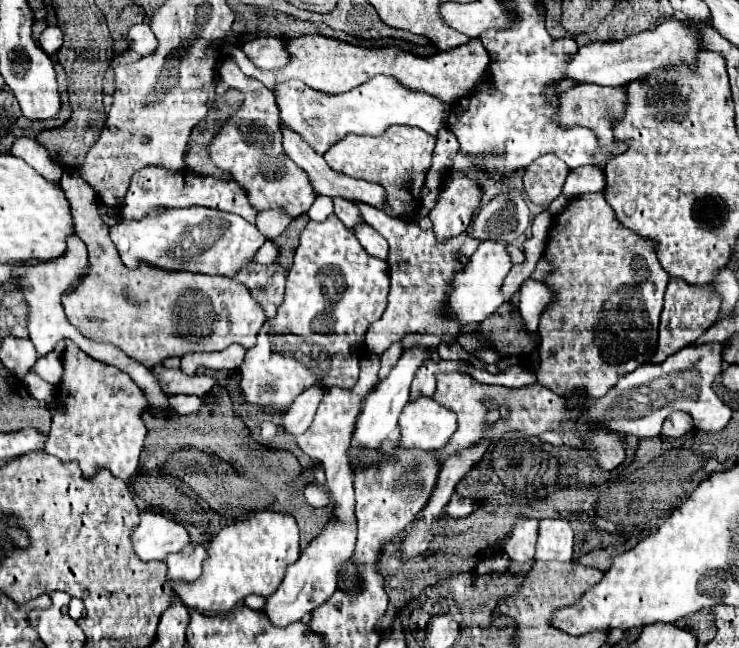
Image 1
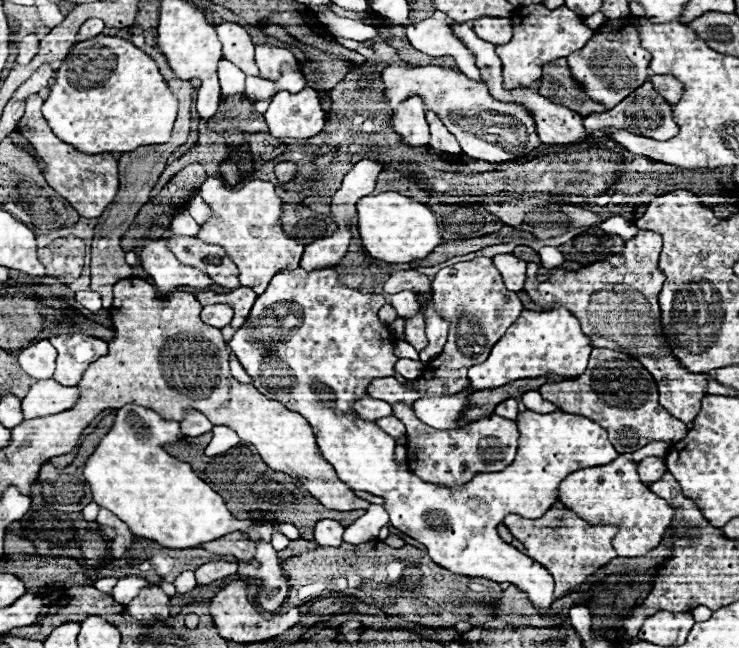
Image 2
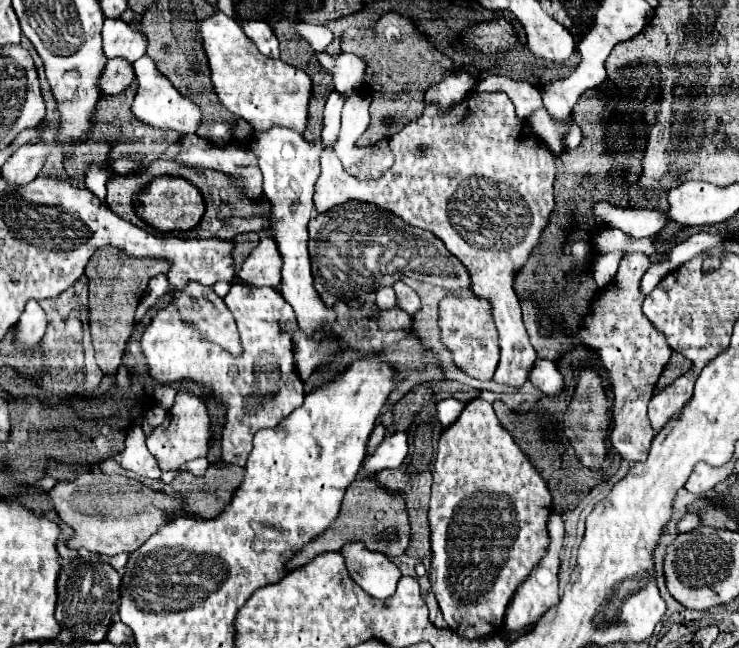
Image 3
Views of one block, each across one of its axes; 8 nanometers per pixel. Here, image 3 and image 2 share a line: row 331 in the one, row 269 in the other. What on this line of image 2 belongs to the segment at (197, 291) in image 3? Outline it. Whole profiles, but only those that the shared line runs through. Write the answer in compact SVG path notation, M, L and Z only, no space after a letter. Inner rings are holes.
M164 228L164 238L168 248L174 252L174 256L180 260L180 264L194 266L208 274L214 284L224 288L236 288L238 282L238 268L236 264L226 256L224 248L218 244L206 244L198 240L196 236L178 236L172 234L172 228Z

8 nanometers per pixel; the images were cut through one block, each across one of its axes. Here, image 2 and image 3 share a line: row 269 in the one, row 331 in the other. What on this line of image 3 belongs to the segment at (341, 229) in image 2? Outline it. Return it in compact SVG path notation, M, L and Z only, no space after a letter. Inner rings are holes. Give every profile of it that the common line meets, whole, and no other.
M272 126L272 130L264 130L262 134L254 134L250 144L254 156L258 158L258 166L264 176L264 194L272 204L272 236L278 242L278 250L282 254L282 284L280 292L284 300L294 308L298 326L304 334L312 336L322 330L324 324L334 326L336 310L328 306L318 290L314 288L314 274L308 256L308 220L314 208L312 194L314 184L320 176L320 154L324 152L324 144L308 144L302 134L294 130L286 130L284 126Z

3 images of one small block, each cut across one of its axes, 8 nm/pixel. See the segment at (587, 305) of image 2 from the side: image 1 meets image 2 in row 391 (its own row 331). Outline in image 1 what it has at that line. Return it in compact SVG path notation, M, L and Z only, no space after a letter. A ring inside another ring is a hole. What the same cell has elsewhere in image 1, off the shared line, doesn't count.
M670 278L666 294L664 294L664 310L660 316L660 338L658 338L658 348L656 356L652 362L662 362L670 354L678 352L682 346L688 346L696 342L698 336L702 336L710 326L718 322L720 314L720 298L710 294L708 288L704 286L692 286L684 282L682 278Z

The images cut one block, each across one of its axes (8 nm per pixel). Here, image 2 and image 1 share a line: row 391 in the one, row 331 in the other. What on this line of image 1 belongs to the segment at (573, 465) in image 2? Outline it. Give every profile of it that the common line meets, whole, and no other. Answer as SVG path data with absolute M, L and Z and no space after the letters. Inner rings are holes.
M330 214L324 222L308 222L308 226L302 230L300 244L296 248L296 256L294 256L294 266L288 272L284 302L280 304L276 316L266 320L260 334L262 336L266 336L266 334L286 334L286 332L298 334L298 336L340 334L342 336L342 356L330 354L332 364L326 370L326 374L316 374L316 372L312 372L316 368L308 368L306 388L310 388L310 386L352 388L358 380L360 356L362 356L360 350L354 350L354 348L360 348L364 344L364 336L366 336L368 326L372 322L376 322L388 306L388 290L390 290L388 264L386 264L386 260L380 260L380 258L374 258L374 256L366 254L366 250L360 246L360 242L354 238L354 234L338 220L336 214ZM296 256L320 256L320 258L314 258L312 262L304 262L304 260L300 262L300 260L296 260Z

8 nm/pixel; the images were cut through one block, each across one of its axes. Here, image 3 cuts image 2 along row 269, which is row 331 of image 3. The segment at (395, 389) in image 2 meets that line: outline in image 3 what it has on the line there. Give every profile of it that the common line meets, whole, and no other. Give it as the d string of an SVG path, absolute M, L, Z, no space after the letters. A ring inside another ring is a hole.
M448 296L440 302L442 338L454 350L454 362L470 376L488 380L494 376L498 364L498 332L490 316L490 304L482 298Z

